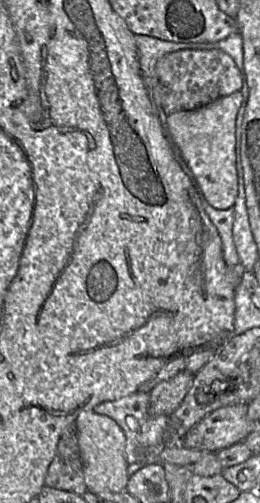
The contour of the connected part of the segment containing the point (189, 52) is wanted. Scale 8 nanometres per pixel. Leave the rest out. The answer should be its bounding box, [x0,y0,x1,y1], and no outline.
[154,49,244,114]

